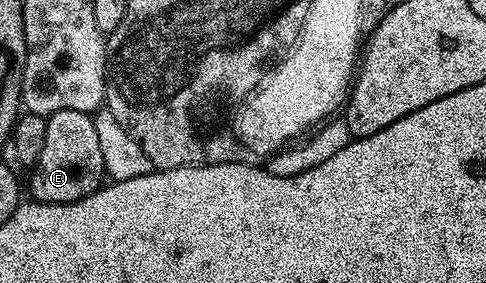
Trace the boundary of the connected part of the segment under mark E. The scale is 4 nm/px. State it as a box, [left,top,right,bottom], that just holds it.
[29,109,107,203]

